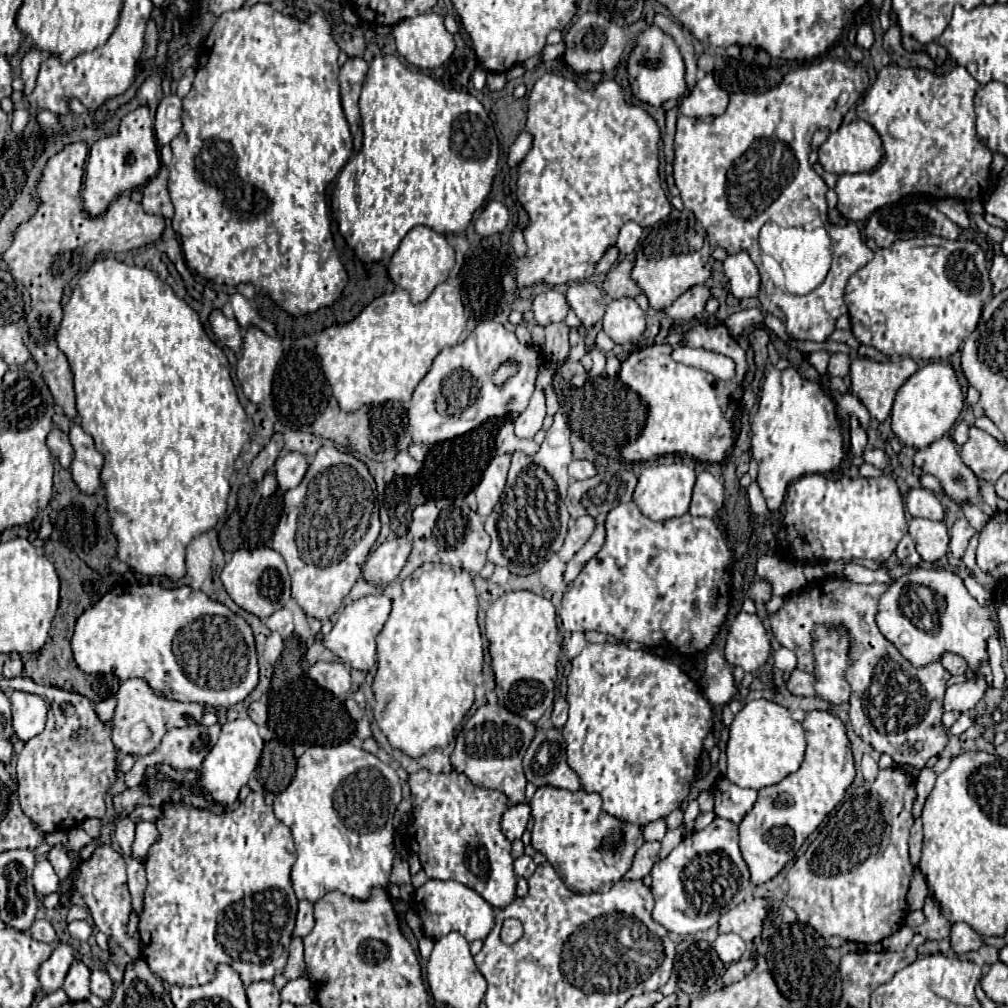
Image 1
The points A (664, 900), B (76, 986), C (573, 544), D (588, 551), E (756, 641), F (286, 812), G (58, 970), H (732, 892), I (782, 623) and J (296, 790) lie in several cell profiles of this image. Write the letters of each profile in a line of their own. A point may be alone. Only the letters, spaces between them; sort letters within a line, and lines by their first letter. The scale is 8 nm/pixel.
A H
B
C
D
E
F J
G
I

